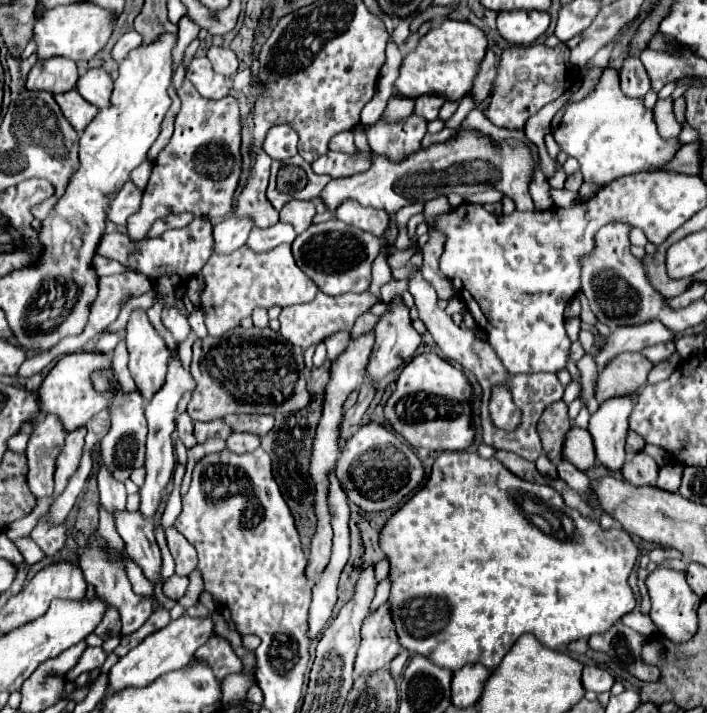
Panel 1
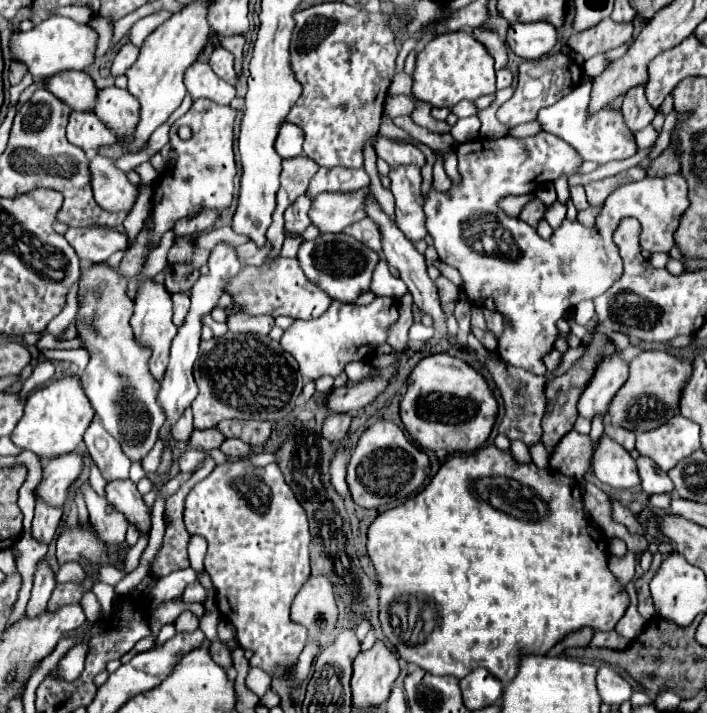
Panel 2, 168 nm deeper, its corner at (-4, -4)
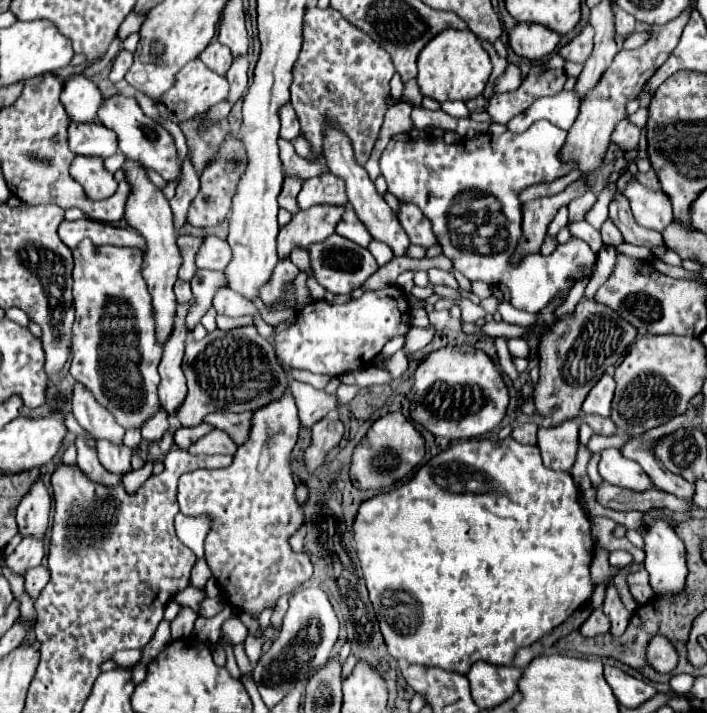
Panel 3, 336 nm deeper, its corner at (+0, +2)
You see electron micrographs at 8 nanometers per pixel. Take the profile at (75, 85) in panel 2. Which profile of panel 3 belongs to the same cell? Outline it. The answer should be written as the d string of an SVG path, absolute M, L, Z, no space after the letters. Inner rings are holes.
M74 74L64 82L60 100L74 122L94 122L96 112L102 106L100 90L84 74Z

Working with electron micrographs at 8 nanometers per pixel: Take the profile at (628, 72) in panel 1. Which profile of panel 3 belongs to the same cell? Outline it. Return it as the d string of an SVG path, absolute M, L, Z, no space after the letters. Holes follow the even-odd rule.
M628 118L620 120L614 134L612 134L612 140L616 144L620 144L624 150L632 150L638 144L638 138L640 138L640 128L634 126Z

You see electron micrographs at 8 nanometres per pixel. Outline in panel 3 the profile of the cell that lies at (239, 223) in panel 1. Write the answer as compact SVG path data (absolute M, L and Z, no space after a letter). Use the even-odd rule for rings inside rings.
M196 270L190 286L192 286L192 300L190 310L186 314L186 328L192 334L196 324L200 324L200 318L210 310L214 294L228 284L226 274L222 270Z

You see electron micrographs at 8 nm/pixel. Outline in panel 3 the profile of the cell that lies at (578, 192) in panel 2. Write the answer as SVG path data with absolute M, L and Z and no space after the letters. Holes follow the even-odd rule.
M588 192L588 194L584 194L582 198L572 200L572 202L568 204L568 208L570 208L570 220L572 220L572 222L574 222L574 220L584 220L584 214L586 214L586 210L592 206L594 200L596 200L596 194L594 194L594 192Z

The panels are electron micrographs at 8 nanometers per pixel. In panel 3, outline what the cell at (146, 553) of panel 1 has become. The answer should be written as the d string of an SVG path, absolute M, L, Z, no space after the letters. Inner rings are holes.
M96 442L98 444L98 460L100 464L116 474L116 476L124 476L132 470L130 466L130 458L132 458L132 450L126 446L116 446L112 442Z

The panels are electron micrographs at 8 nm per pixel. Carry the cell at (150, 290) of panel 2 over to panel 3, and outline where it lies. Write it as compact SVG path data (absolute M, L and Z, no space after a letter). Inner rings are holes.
M126 160L124 170L126 170L128 182L132 182L132 198L128 198L124 218L146 240L146 250L142 252L142 276L148 284L148 292L152 296L152 314L154 314L154 322L156 322L156 342L160 346L164 346L166 340L172 334L172 328L174 328L176 298L174 298L172 286L178 280L176 274L178 274L178 268L180 268L180 262L182 262L182 258L178 254L178 246L176 246L176 232L174 232L174 226L172 226L172 210L170 210L168 200L164 198L162 190L156 188L146 178L144 166L140 162Z

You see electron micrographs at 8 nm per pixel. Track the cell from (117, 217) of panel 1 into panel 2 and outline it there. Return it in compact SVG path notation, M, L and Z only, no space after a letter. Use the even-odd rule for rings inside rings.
M94 156L88 164L90 184L94 200L108 212L132 210L136 202L136 186L128 182L126 174L120 172L114 162L106 156Z

